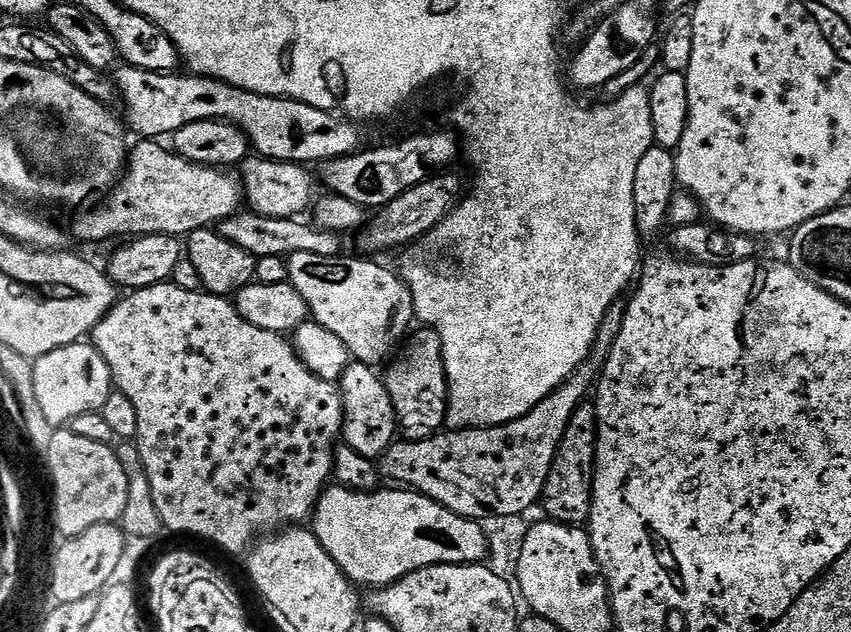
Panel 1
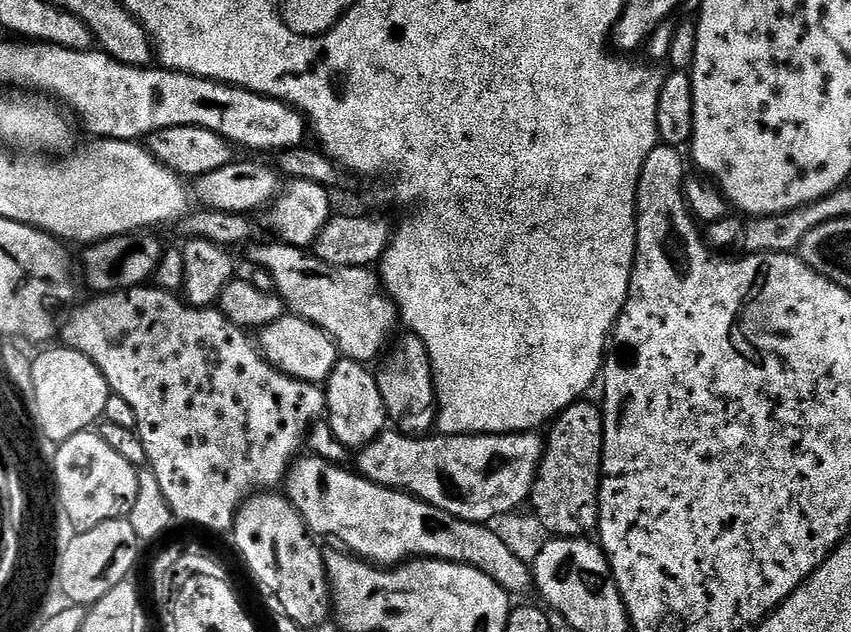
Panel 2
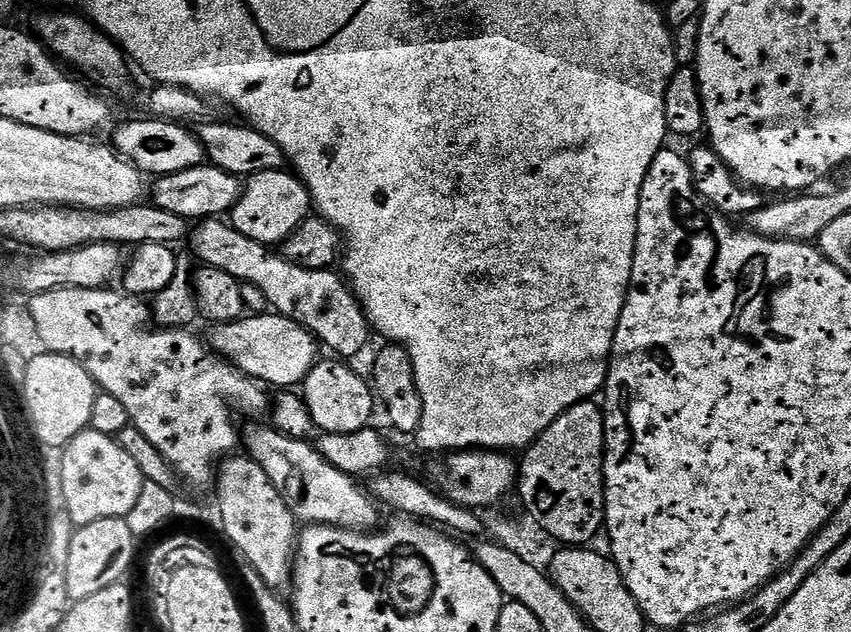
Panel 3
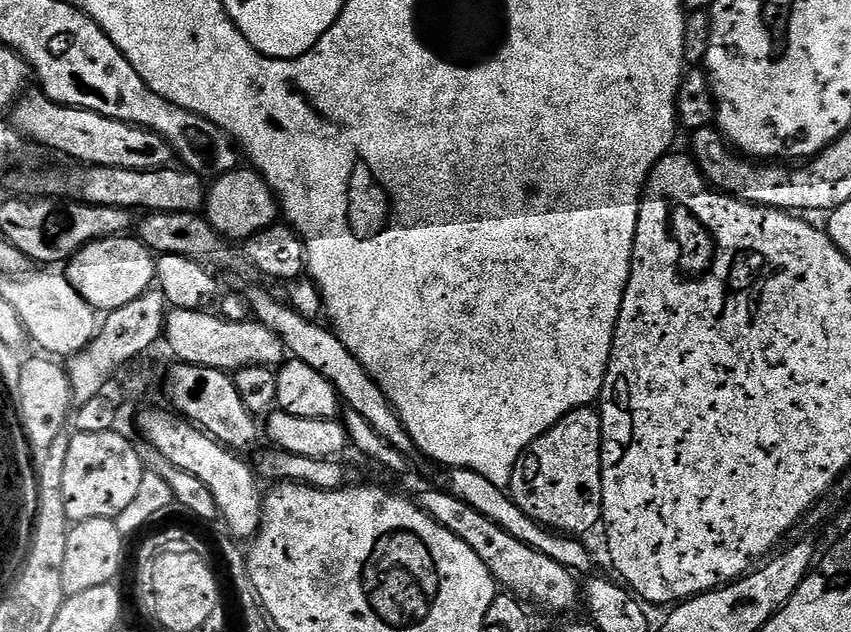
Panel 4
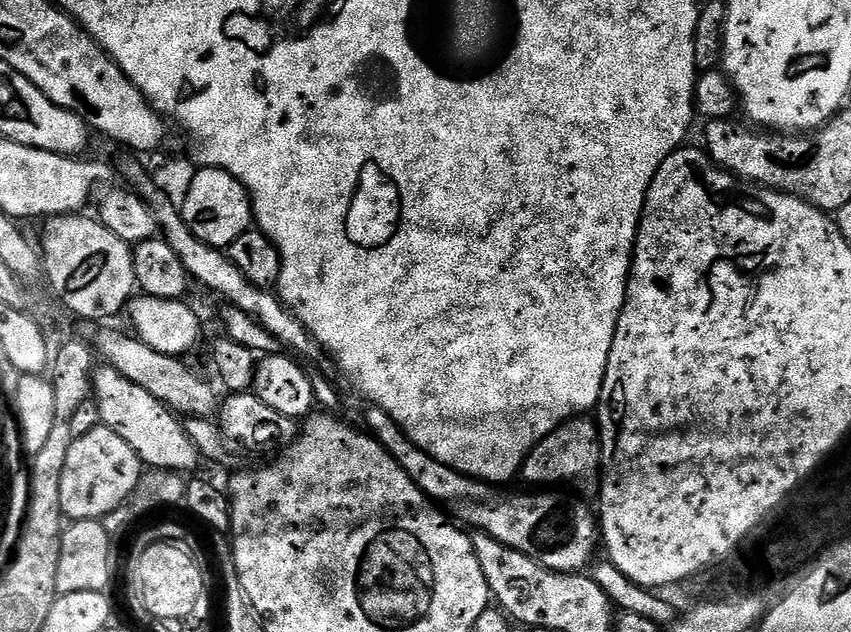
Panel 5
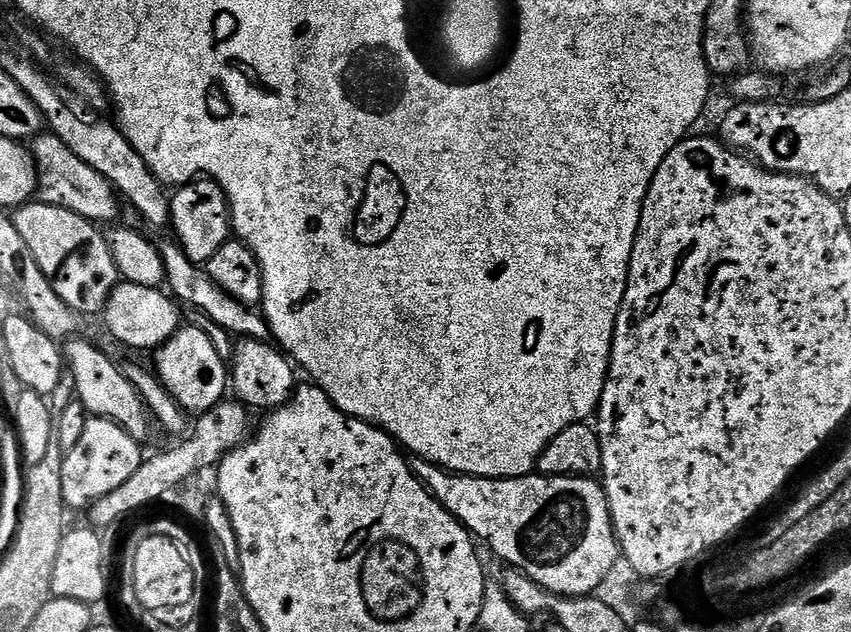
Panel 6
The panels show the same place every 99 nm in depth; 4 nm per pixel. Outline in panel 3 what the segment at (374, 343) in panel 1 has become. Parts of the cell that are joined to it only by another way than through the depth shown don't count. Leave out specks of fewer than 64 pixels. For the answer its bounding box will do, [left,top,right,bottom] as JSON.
[191,218,370,358]

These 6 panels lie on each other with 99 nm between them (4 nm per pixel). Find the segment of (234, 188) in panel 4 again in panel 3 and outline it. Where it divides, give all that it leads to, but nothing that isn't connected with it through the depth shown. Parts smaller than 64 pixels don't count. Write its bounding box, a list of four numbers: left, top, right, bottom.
[230,170,312,246]

